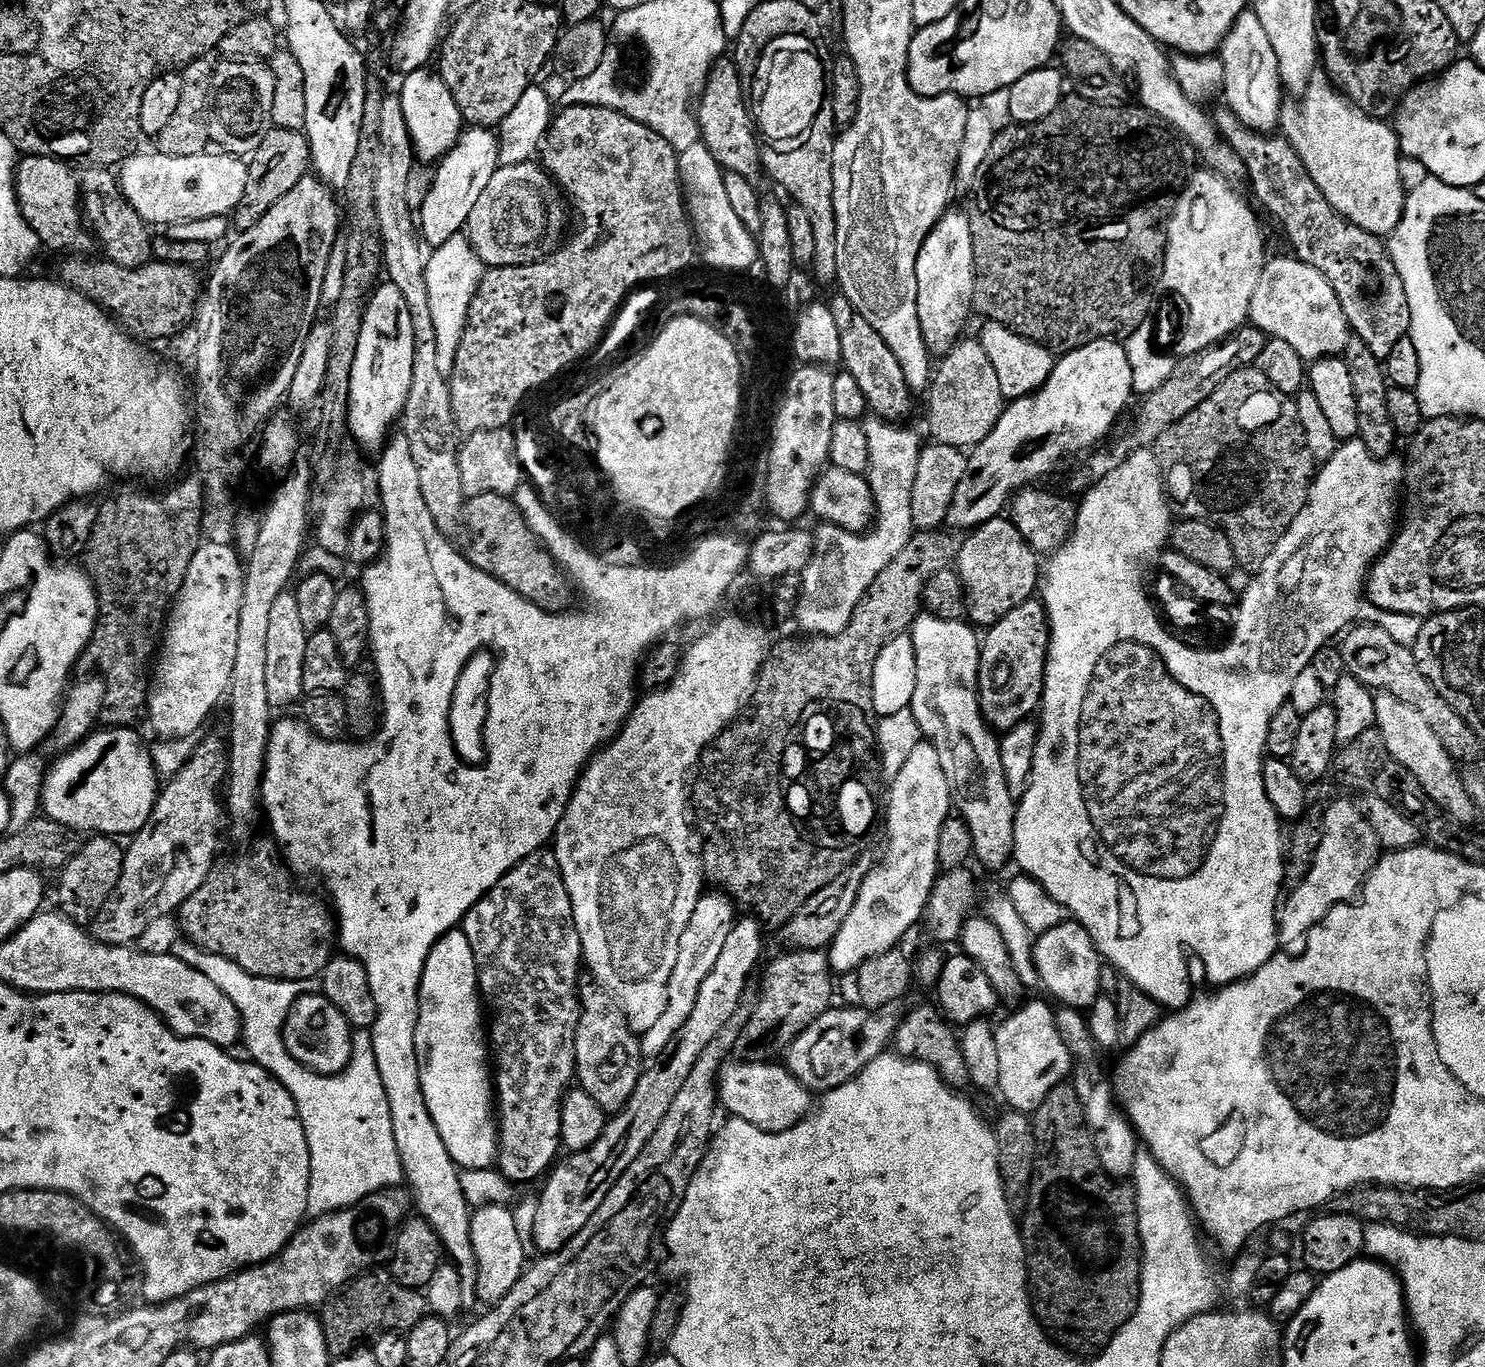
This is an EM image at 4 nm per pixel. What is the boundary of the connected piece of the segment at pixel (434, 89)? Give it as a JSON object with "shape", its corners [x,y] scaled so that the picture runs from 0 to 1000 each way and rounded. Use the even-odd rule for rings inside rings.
{"shape":[[[282,50],[274,53],[271,59],[272,62],[268,65],[268,69],[279,113],[284,118],[296,119],[309,104],[310,97],[313,96],[312,84],[308,80],[308,75],[306,75],[306,69],[303,69],[303,63],[300,63],[300,60],[293,52]]]}

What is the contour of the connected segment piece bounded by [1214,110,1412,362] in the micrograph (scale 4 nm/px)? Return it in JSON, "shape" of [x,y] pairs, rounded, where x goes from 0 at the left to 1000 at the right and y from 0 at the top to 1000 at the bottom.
{"shape":[[[826,80],[818,83],[818,90],[822,102],[829,107],[838,119],[839,132],[840,132],[841,136],[843,137],[844,144],[842,143],[842,146],[846,150],[848,149],[859,160],[860,165],[865,169],[868,180],[871,181],[869,184],[871,185],[872,189],[885,195],[885,198],[888,198],[896,206],[898,214],[901,215],[908,241],[912,244],[912,247],[914,244],[916,250],[921,254],[921,260],[933,265],[939,253],[950,244],[951,238],[951,230],[949,230],[949,218],[947,217],[946,208],[944,206],[943,201],[940,199],[933,176],[929,173],[912,165],[906,158],[901,157],[901,154],[898,154],[898,151],[896,151],[896,148],[893,148],[890,139],[888,139],[885,130],[882,130],[877,116],[874,116],[871,107],[865,102],[864,99],[846,97],[844,94],[839,93],[832,83]]]}

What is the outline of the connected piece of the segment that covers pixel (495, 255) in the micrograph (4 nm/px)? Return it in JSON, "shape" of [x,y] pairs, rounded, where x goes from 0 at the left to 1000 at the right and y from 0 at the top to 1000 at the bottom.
{"shape":[[[361,119],[341,121],[334,124],[330,136],[322,145],[315,160],[314,172],[329,196],[359,193],[377,181],[383,169],[382,155],[384,158],[383,147],[368,123]]]}

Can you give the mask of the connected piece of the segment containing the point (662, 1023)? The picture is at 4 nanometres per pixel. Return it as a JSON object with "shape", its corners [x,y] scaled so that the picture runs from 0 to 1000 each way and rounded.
{"shape":[[[486,653],[475,653],[467,664],[467,669],[463,675],[462,680],[460,681],[458,688],[457,698],[457,704],[455,704],[454,710],[451,714],[451,718],[449,720],[449,734],[448,739],[444,743],[443,747],[440,748],[440,751],[438,752],[436,757],[440,759],[453,759],[458,752],[463,743],[467,739],[470,725],[473,722],[473,719],[479,708],[482,706],[482,703],[490,687],[493,678],[496,674],[495,661],[492,656]]]}

